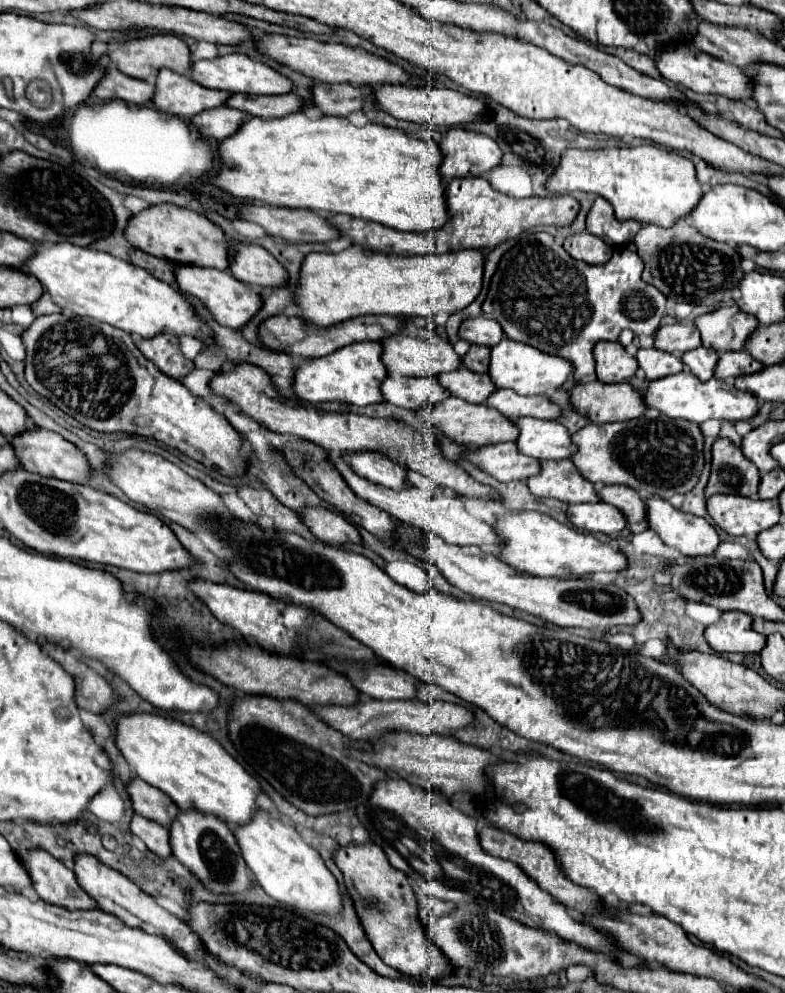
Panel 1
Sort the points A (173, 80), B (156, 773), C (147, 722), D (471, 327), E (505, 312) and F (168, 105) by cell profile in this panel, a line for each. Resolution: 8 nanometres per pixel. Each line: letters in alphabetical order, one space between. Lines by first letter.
A F
B C
D
E

